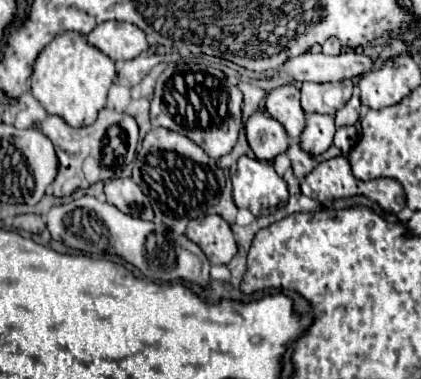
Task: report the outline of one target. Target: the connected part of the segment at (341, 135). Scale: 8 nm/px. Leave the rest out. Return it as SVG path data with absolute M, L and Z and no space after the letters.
M339 127L335 133L335 147L339 147L343 151L343 155L347 155L353 145L357 141L357 129L355 127Z

